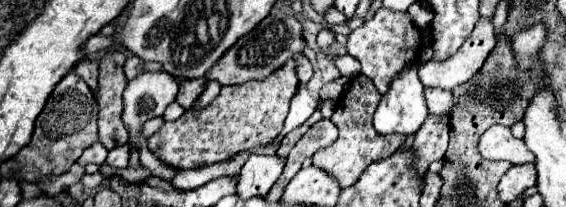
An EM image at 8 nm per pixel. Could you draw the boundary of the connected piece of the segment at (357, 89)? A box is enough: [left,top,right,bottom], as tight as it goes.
[313,76,405,188]

